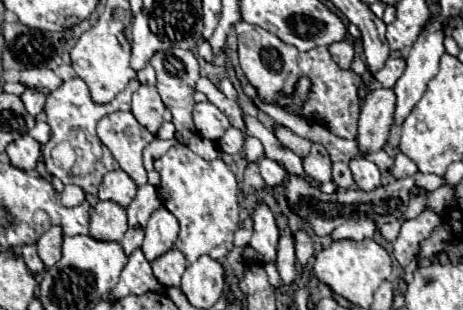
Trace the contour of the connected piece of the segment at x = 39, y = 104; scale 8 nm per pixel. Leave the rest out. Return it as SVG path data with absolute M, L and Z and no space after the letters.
M27 88L21 96L19 96L25 104L25 110L31 114L31 116L37 116L43 112L43 106L45 106L45 94L37 92L37 90L31 90Z

